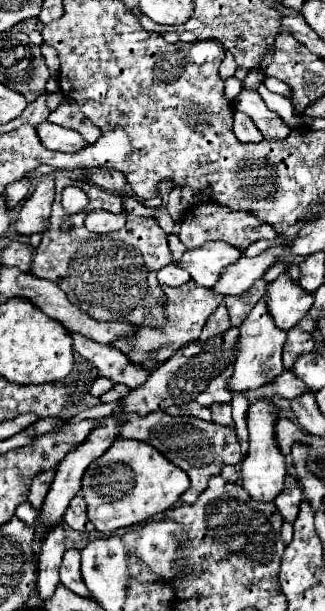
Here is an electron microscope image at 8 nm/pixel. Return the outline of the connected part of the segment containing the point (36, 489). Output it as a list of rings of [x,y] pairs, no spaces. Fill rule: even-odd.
[[[55,469],[51,471],[45,471],[45,473],[39,473],[39,477],[33,479],[31,483],[31,491],[29,491],[29,503],[39,509],[43,505],[43,499],[45,499],[45,493],[49,491],[49,485],[53,481],[53,475],[55,475]]]

